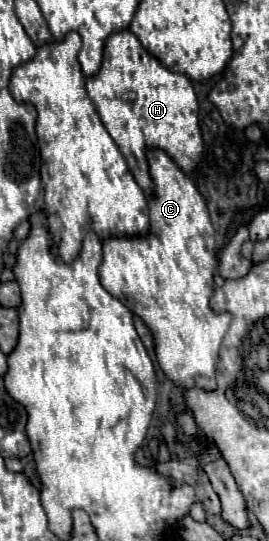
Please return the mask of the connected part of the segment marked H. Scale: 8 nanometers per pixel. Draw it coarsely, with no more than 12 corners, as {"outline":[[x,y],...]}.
{"outline":[[130,29],[86,91],[146,197],[146,149],[186,173],[204,141],[190,79]]}

